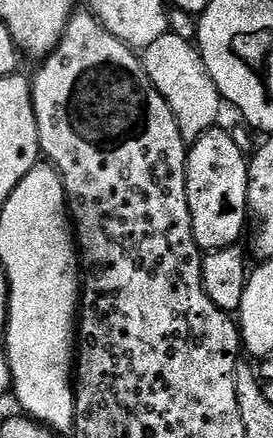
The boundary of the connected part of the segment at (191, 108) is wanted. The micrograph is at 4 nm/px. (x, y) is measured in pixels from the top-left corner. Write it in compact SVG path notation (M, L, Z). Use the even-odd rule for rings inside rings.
M175 32L161 36L161 40L153 40L142 51L141 61L149 80L153 80L153 88L165 96L165 104L173 108L173 116L177 116L177 128L181 128L181 136L188 144L198 140L202 134L216 129L219 109L225 103L219 97L217 84L213 84L213 76L209 76L209 68L205 68L205 60L199 54L199 47L194 41Z

